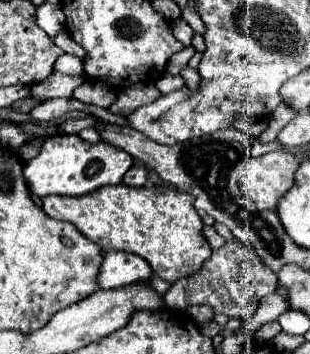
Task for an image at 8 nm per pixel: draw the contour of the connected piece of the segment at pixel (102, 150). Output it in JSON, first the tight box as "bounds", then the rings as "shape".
{"bounds":[24,135,134,195],"shape":[[[54,135],[44,139],[40,153],[30,159],[24,165],[24,179],[28,189],[38,195],[86,195],[96,191],[98,187],[104,185],[120,185],[122,177],[126,171],[134,165],[134,159],[126,153],[120,151],[118,147],[112,147],[110,143],[88,143],[80,139],[78,135]]]}

